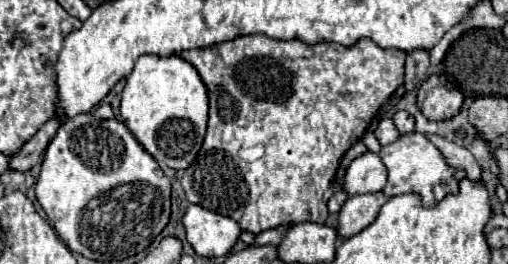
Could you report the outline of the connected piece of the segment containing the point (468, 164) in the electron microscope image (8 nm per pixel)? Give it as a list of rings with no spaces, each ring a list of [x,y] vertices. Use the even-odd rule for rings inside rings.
[[[426,134],[426,136],[428,136],[428,140],[432,144],[436,144],[436,148],[440,148],[440,152],[444,152],[448,164],[452,164],[456,168],[464,168],[466,170],[466,176],[470,180],[474,180],[474,182],[480,180],[482,168],[478,166],[476,158],[466,148],[462,148],[462,146],[458,146],[454,142],[448,142],[448,140],[444,140],[442,136],[436,136],[436,134]]]

